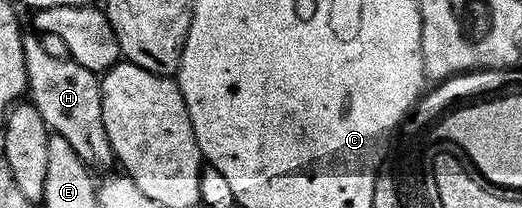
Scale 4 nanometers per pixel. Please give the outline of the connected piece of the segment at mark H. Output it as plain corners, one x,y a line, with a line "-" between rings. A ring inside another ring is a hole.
31,29
23,30
22,51
25,54
28,94
48,130
67,139
73,151
76,151
78,157
87,164
88,169
114,170
111,168
116,168
117,162
102,127
98,74
89,71
87,67
82,67
67,56
49,55
41,45
40,36

